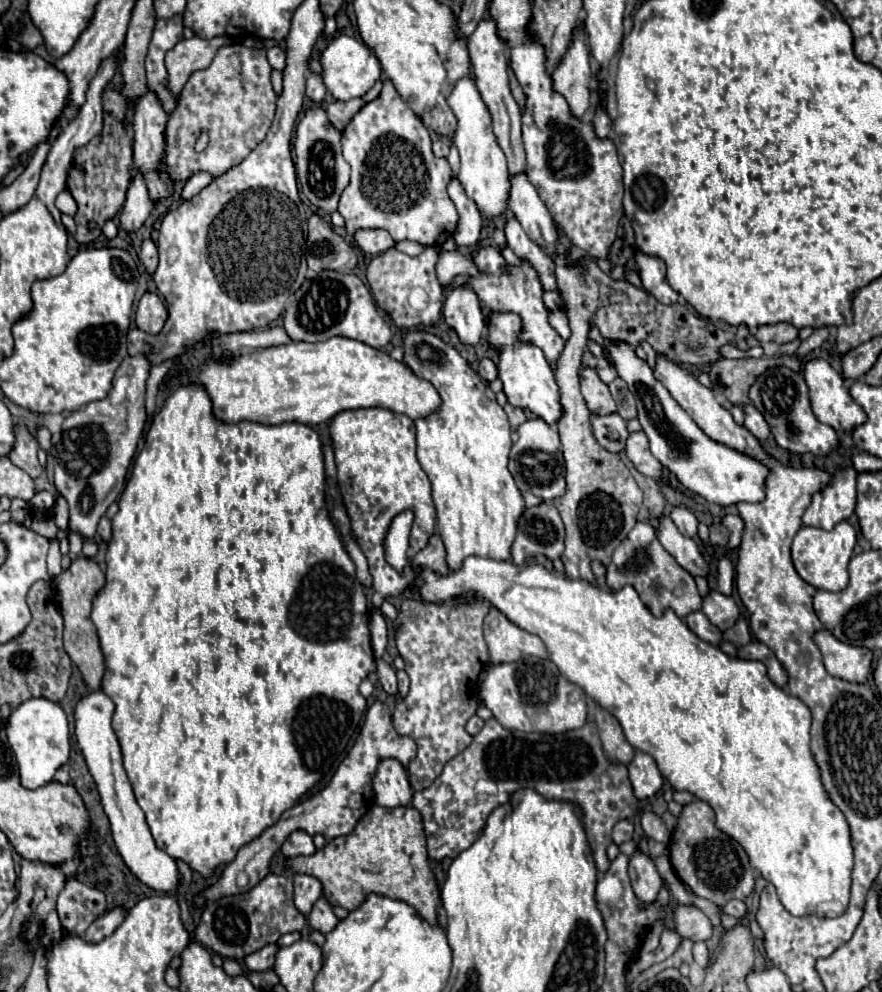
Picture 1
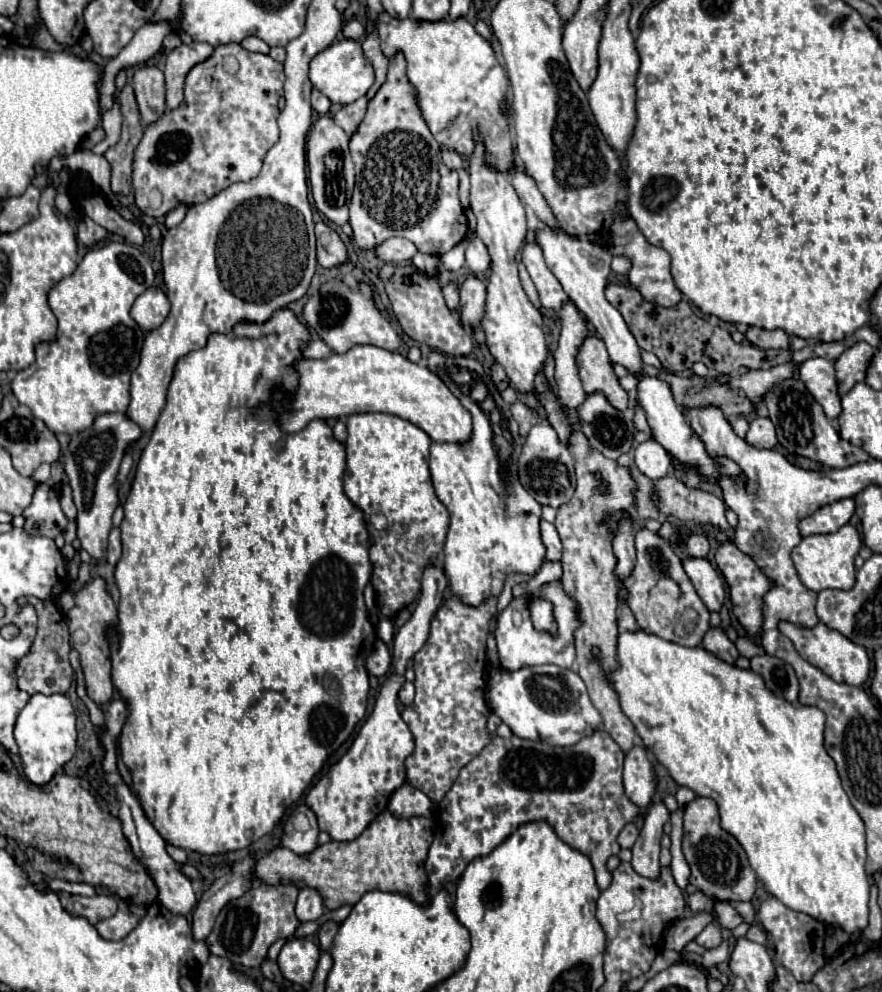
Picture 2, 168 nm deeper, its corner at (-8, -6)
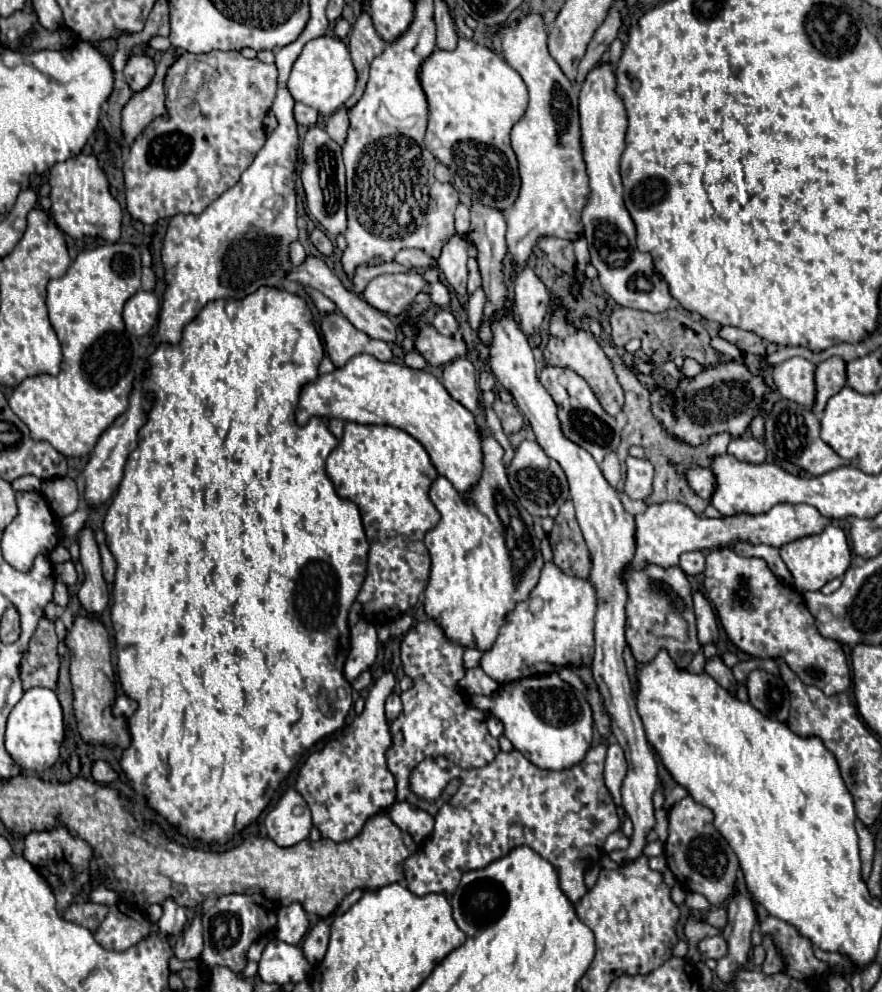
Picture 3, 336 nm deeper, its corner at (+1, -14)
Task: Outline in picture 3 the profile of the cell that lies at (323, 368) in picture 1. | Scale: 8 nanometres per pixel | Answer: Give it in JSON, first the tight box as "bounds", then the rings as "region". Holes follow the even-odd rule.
{"bounds":[296,354,484,500],"region":[[[370,354],[354,356],[352,360],[348,360],[348,364],[344,368],[338,368],[332,374],[318,376],[316,382],[310,382],[302,388],[296,420],[298,420],[298,424],[306,424],[308,418],[312,418],[312,416],[340,418],[344,422],[350,420],[350,422],[358,422],[358,424],[390,424],[390,426],[396,426],[396,428],[408,432],[426,448],[438,474],[448,478],[452,482],[452,486],[458,490],[458,494],[466,500],[470,498],[472,488],[478,484],[478,480],[482,476],[482,468],[484,468],[482,466],[484,454],[482,454],[482,446],[480,446],[482,432],[476,424],[474,414],[470,410],[466,410],[460,402],[456,402],[448,394],[444,384],[426,370],[414,370],[414,368],[408,368],[408,366],[402,366],[396,362],[380,362],[380,360],[372,358]]]}

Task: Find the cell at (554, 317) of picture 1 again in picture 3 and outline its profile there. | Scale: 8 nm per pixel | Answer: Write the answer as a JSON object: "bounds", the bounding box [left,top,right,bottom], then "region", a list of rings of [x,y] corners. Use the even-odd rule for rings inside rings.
{"bounds":[434,310,458,336],"region":[[[440,310],[438,314],[436,314],[436,318],[434,318],[434,328],[442,334],[442,336],[454,336],[456,334],[456,330],[458,330],[458,322],[456,322],[456,318],[452,316],[452,312],[448,312],[448,310]]]}

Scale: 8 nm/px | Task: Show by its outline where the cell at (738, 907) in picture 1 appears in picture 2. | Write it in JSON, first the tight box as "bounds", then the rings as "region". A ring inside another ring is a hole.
{"bounds":[715,902,743,930],"region":[[[717,902],[715,910],[719,914],[719,924],[733,930],[735,926],[739,926],[743,922],[743,918],[739,916],[739,912],[729,904],[729,902]]]}

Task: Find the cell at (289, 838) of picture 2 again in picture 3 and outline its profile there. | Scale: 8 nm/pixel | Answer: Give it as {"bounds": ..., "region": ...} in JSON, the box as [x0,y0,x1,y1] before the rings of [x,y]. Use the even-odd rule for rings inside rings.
{"bounds":[264,788,312,846],"region":[[[286,788],[278,798],[278,802],[274,804],[274,808],[266,814],[264,824],[266,824],[268,836],[278,846],[294,846],[296,842],[308,838],[312,828],[312,818],[304,798],[294,788]],[[296,804],[304,806],[304,812],[300,816],[292,814],[292,808]]]}

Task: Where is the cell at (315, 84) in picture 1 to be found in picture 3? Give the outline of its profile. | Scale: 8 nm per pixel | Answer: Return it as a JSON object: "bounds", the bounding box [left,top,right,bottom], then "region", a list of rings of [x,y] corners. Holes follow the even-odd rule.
{"bounds":[294,102,318,128],"region":[[[296,102],[294,104],[294,120],[296,120],[296,124],[302,124],[302,126],[312,128],[316,124],[316,120],[318,120],[318,112],[314,108],[306,106],[306,104]]]}

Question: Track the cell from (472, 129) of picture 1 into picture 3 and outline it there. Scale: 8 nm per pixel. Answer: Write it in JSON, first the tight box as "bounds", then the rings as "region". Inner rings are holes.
{"bounds":[468,202,508,344],"region":[[[472,202],[472,208],[470,208],[470,232],[468,232],[468,238],[472,242],[476,242],[476,248],[478,248],[478,266],[480,266],[480,274],[482,274],[482,286],[486,290],[486,308],[484,308],[484,326],[482,330],[478,332],[480,340],[484,344],[490,342],[492,338],[492,332],[490,332],[490,320],[492,320],[492,312],[498,310],[500,306],[504,306],[504,298],[508,298],[508,288],[506,288],[506,280],[504,280],[504,274],[502,274],[502,260],[508,252],[506,248],[506,220],[504,220],[504,214],[500,214],[498,210],[488,210],[486,206],[480,206],[480,202]]]}

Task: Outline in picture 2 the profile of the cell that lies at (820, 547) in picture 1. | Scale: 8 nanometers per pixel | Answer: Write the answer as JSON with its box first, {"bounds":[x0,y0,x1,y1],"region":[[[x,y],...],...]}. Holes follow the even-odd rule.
{"bounds":[791,524,861,592],"region":[[[845,524],[841,530],[837,530],[833,534],[805,536],[801,540],[801,544],[793,550],[791,558],[793,558],[793,564],[797,568],[801,582],[807,588],[811,588],[815,592],[821,592],[825,588],[851,590],[855,586],[855,564],[853,562],[855,562],[859,548],[861,548],[859,532],[851,524]]]}

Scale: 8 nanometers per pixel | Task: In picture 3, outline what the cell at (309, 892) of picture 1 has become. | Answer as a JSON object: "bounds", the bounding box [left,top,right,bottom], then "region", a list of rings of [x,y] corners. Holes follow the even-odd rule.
{"bounds":[276,902,308,946],"region":[[[298,902],[278,910],[278,924],[276,924],[278,940],[298,946],[302,938],[306,936],[306,932],[308,932],[308,918],[306,918],[304,908]]]}

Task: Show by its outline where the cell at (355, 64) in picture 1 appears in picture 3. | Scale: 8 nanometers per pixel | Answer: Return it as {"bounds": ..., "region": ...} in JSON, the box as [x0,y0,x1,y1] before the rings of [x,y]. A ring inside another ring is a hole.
{"bounds":[286,36,356,116],"region":[[[318,36],[310,40],[304,46],[302,54],[296,58],[286,86],[296,102],[308,104],[324,116],[330,116],[332,112],[342,108],[344,102],[352,96],[356,86],[356,70],[352,66],[350,52],[344,40],[336,36]]]}

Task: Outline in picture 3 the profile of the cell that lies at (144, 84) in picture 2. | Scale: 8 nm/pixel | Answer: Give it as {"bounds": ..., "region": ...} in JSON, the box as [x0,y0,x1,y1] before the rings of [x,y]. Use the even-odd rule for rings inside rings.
{"bounds":[124,54,154,92],"region":[[[146,54],[128,56],[126,66],[124,66],[124,78],[134,92],[148,86],[152,76],[154,76],[154,58],[150,58]]]}

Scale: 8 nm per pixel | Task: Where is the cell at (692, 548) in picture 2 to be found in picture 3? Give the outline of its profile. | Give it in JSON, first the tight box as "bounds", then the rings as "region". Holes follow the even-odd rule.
{"bounds":[680,552,704,576],"region":[[[686,552],[680,556],[680,568],[690,574],[690,576],[696,576],[696,574],[702,574],[704,572],[704,554],[702,552]]]}

